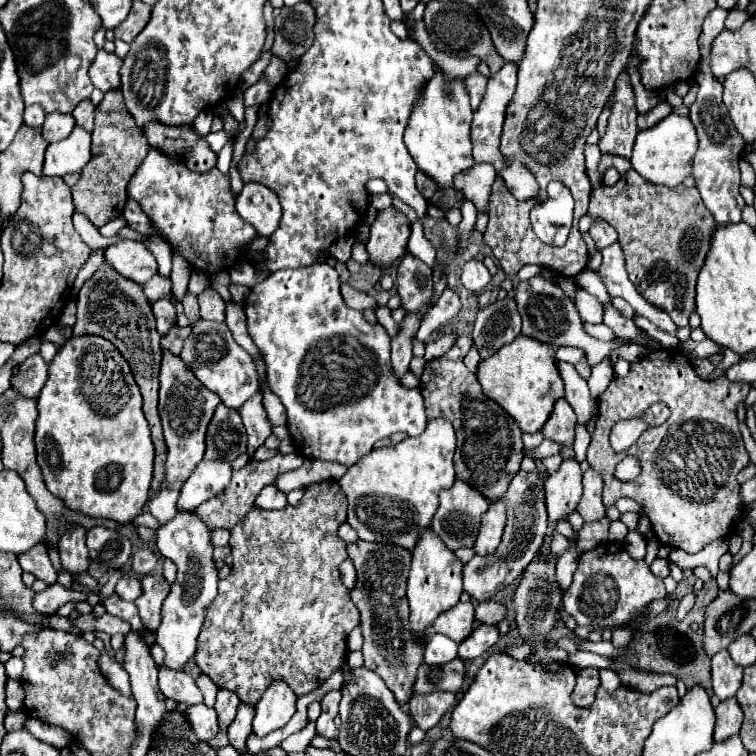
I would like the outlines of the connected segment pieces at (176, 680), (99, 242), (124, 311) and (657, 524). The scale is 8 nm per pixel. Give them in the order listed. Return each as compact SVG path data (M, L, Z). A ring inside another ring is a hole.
M164 665L158 667L158 685L164 697L174 699L180 705L202 703L202 693L196 687L194 679L184 671L172 671Z
M78 211L74 213L72 219L74 219L76 231L80 233L80 237L84 239L84 243L86 243L90 249L106 249L108 245L120 241L118 237L102 237L102 235L98 233L98 229L90 223L90 219L86 219L86 217L80 215Z
M106 263L82 285L78 293L78 321L76 329L72 329L74 335L100 335L108 341L112 341L124 359L130 363L134 379L142 391L144 397L144 415L150 423L152 441L156 447L154 457L154 479L152 479L152 493L160 491L160 485L166 479L166 441L162 433L162 423L158 417L158 371L160 371L160 359L162 359L162 347L160 347L160 335L156 331L156 321L152 315L152 307L148 299L144 299L144 291L140 291L138 283L132 283L130 279L124 279L120 273L116 273Z
M680 349L652 351L652 353L644 355L640 361L632 363L630 373L626 377L622 377L622 379L614 377L610 381L608 389L604 391L604 395L598 399L600 419L596 423L596 431L594 431L592 443L588 447L588 463L604 479L604 505L612 507L614 501L620 497L634 499L650 517L652 531L658 537L658 541L662 545L680 547L686 553L698 553L708 543L726 537L732 531L738 509L740 509L740 485L736 481L736 475L750 461L748 453L744 449L740 431L738 431L738 417L736 417L736 405L746 399L748 391L750 391L748 383L732 383L732 381L728 381L726 375L720 375L718 379L712 379L712 381L700 379L694 373L692 363ZM658 401L662 401L670 407L672 415L668 417L668 421L658 427L648 427L626 453L612 451L612 447L608 443L612 425L622 419L642 417L644 411L652 403L658 403ZM626 455L634 455L642 467L640 475L632 483L622 483L614 475L616 465Z

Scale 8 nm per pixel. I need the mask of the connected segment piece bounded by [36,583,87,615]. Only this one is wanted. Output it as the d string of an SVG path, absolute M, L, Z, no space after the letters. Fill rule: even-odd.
M54 583L50 587L46 587L42 593L36 595L36 609L40 613L48 613L48 615L54 615L58 607L66 605L66 603L77 603L86 601L87 597L85 593L80 593L76 589L68 589L60 583Z

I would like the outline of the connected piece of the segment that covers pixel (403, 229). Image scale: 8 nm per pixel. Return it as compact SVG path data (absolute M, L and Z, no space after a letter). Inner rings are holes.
M388 207L380 211L370 225L370 237L366 249L370 253L370 261L378 267L386 267L398 257L404 255L406 243L410 237L410 221L408 217L396 209Z

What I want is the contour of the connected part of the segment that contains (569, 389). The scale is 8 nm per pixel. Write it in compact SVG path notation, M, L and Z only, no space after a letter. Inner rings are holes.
M560 361L558 363L560 377L564 381L564 397L572 405L580 423L586 423L594 411L594 399L590 397L588 383L576 373L574 365Z

